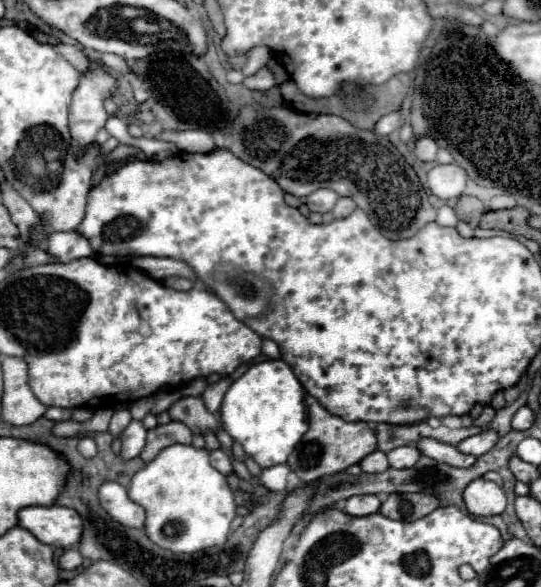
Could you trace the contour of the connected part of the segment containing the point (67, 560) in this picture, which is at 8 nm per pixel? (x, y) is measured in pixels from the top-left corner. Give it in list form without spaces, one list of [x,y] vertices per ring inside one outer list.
[[[67,549],[61,557],[59,557],[59,567],[61,569],[75,569],[83,563],[83,557],[79,555],[77,549]]]

